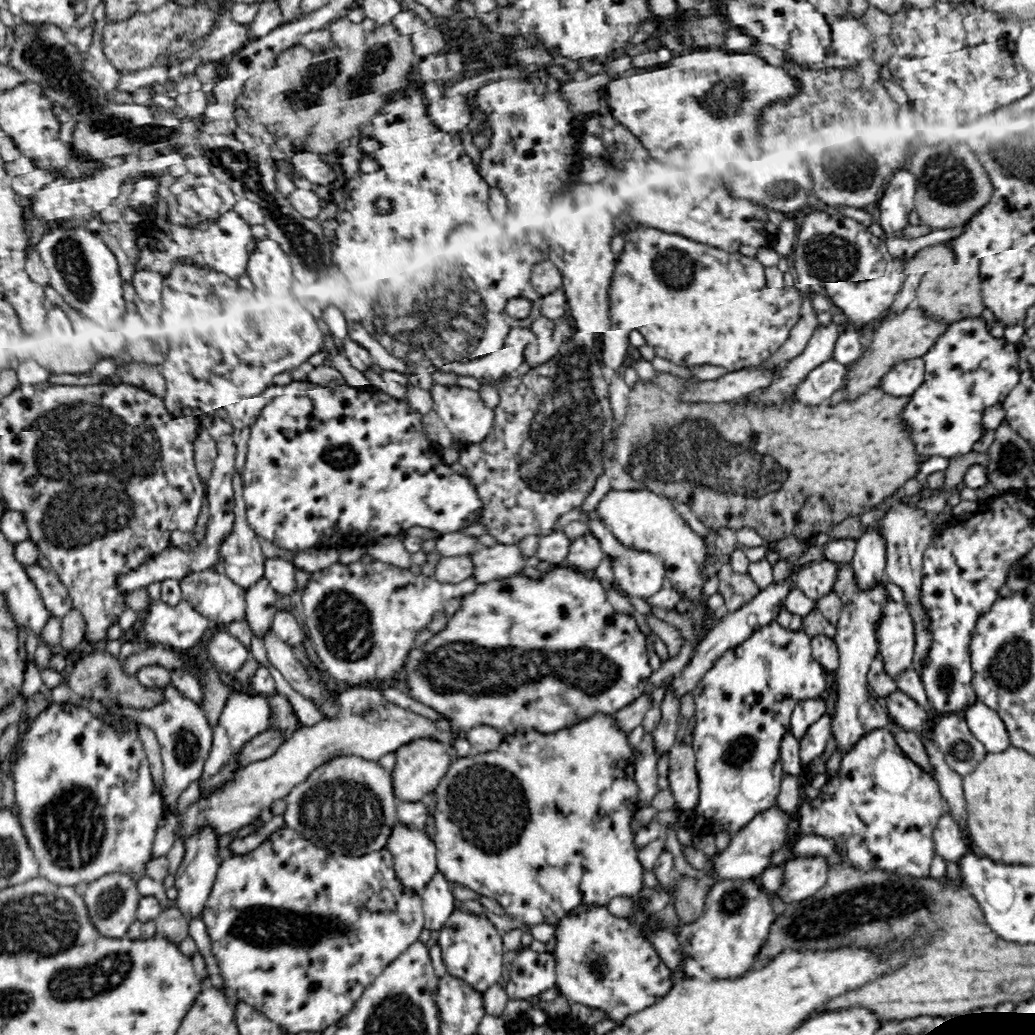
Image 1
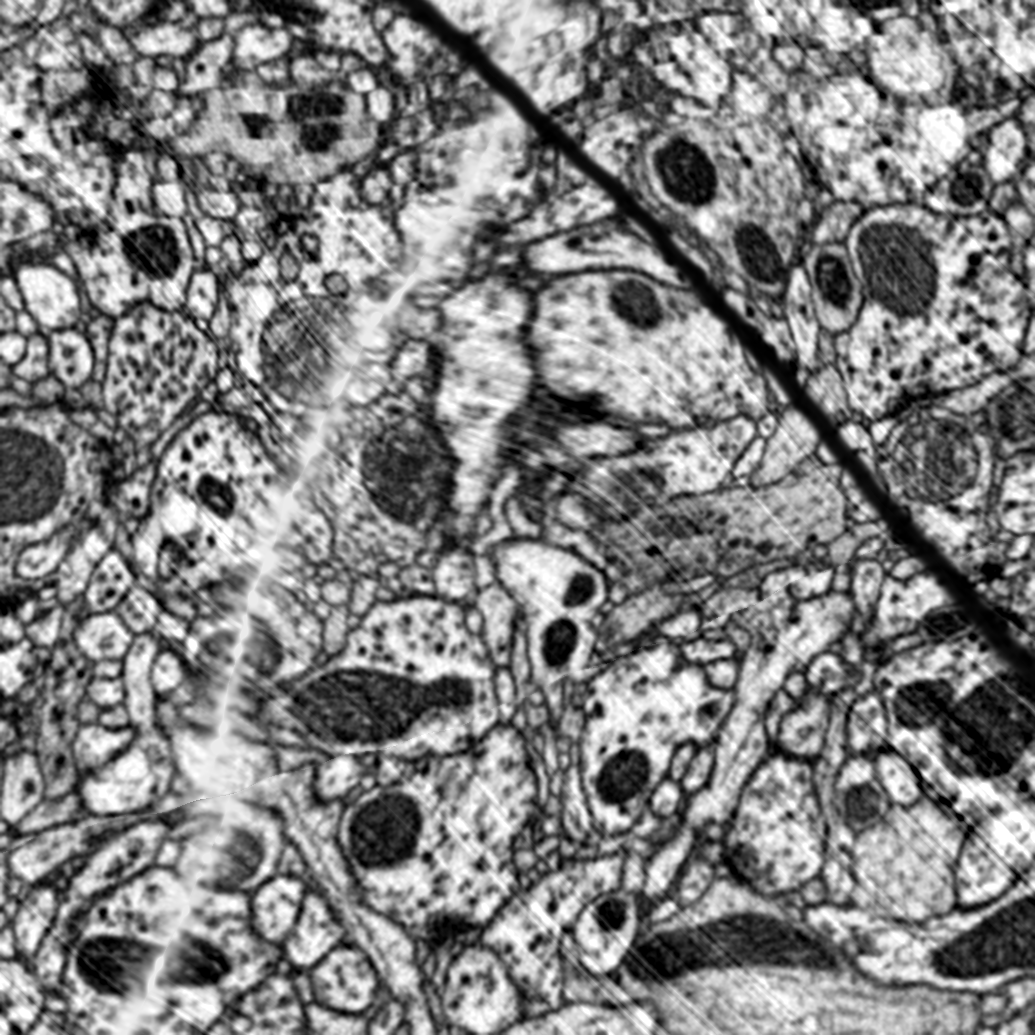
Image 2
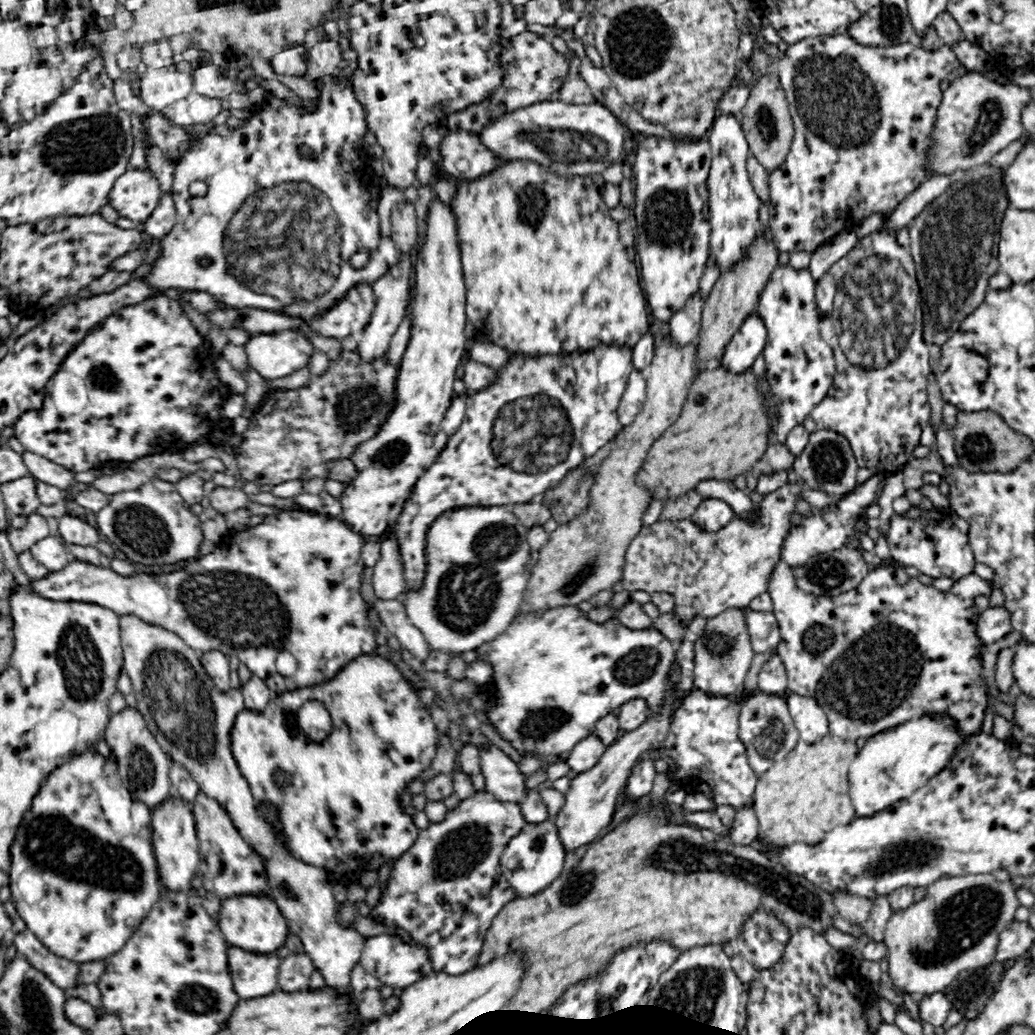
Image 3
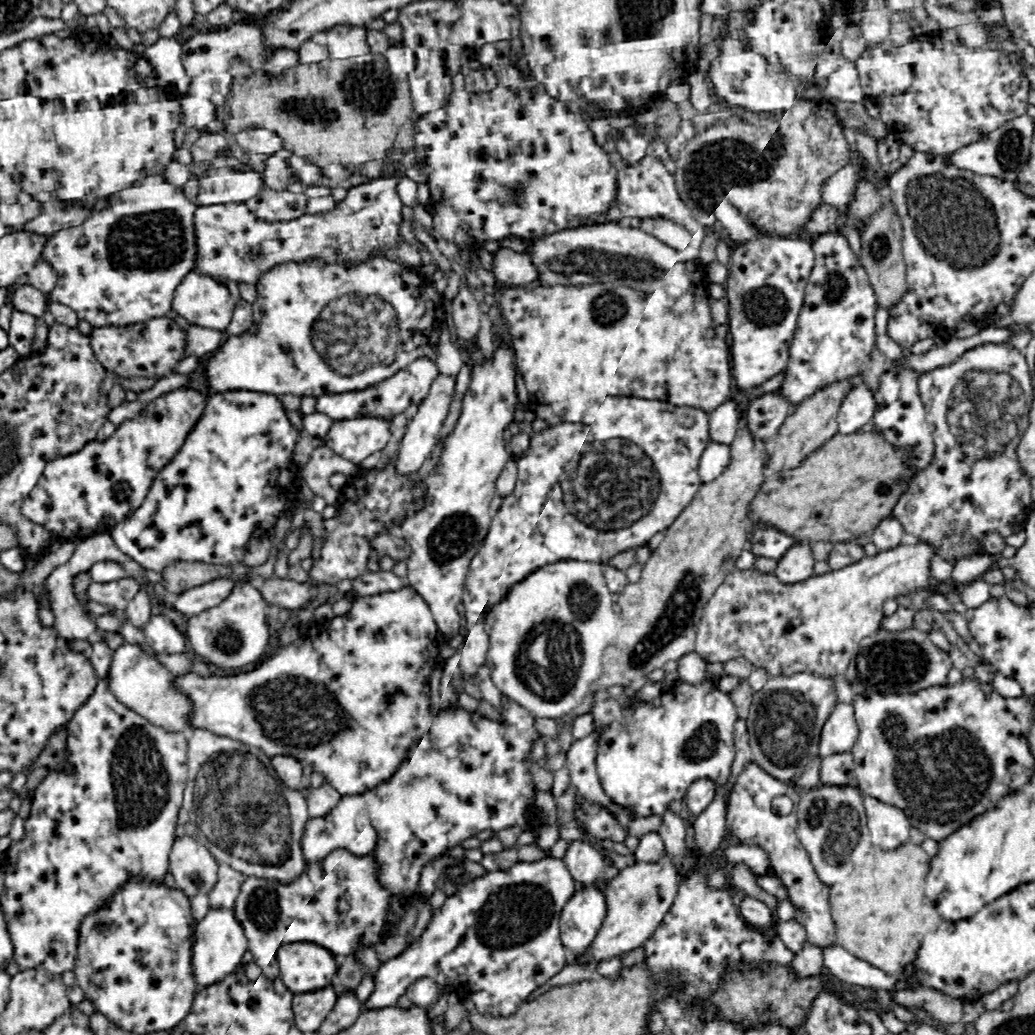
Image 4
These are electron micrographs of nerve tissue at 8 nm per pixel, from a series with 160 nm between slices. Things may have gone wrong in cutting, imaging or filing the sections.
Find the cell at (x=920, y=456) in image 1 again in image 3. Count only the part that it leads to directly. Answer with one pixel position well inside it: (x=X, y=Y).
(x=799, y=370)

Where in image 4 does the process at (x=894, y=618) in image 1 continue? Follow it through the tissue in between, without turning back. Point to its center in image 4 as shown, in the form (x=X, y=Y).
(x=839, y=732)

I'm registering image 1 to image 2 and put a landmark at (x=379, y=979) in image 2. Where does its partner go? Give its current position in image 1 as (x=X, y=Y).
(x=500, y=949)

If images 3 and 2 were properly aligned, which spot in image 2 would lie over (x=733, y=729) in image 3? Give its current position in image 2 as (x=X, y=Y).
(x=815, y=795)

